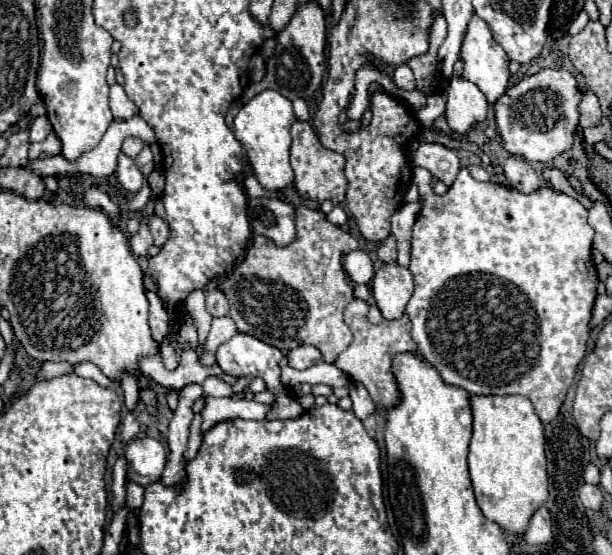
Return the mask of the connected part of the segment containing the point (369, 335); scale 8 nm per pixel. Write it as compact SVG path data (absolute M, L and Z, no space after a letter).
M355 298L345 308L343 316L345 316L345 324L353 332L353 342L349 344L347 350L343 350L337 356L335 366L339 370L343 370L347 374L347 378L351 378L353 382L363 384L367 388L371 400L375 402L375 406L385 414L401 402L401 390L399 390L399 384L393 376L393 372L391 372L391 362L397 354L403 354L403 352L417 354L417 346L413 344L413 338L411 338L411 324L409 324L407 314L403 314L401 318L391 320L391 322L383 320L381 324L371 324L367 320L367 310L369 310L367 302L359 300L359 298Z

